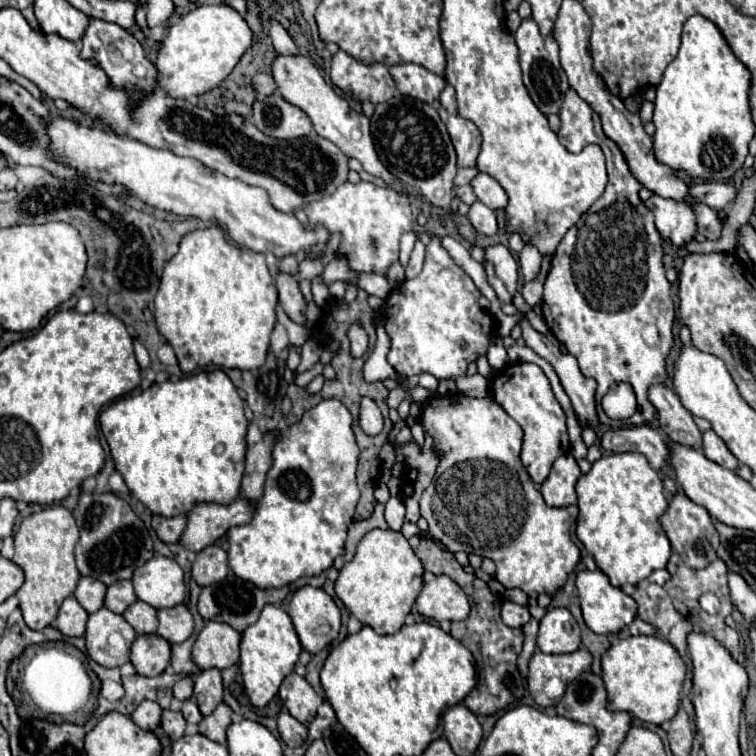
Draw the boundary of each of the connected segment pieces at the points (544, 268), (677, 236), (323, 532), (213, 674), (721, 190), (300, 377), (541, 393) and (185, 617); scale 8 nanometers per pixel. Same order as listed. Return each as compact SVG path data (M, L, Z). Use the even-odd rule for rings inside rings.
M547 254L547 256L543 256L543 264L541 264L541 272L537 274L537 278L535 280L531 280L531 282L527 282L525 286L523 286L523 298L527 300L527 304L531 304L531 306L535 306L535 304L539 304L541 302L541 294L543 294L543 282L545 282L545 276L549 274L549 260L551 260L551 256Z
M651 196L645 206L655 214L655 226L659 234L671 240L675 246L685 246L695 238L697 214L693 212L693 208L689 208L689 204Z
M323 400L303 414L303 418L289 426L283 440L273 446L273 464L267 472L265 494L255 502L253 518L245 526L235 526L227 532L229 566L241 580L253 582L257 588L281 588L303 576L317 576L333 566L333 560L345 554L343 544L347 528L353 522L359 488L355 484L355 470L359 448L351 430L351 414L339 400Z
M217 668L203 670L195 678L195 690L193 700L199 706L203 716L209 716L215 706L223 702L223 684L221 684L221 672Z
M699 182L689 186L689 196L697 200L697 204L709 204L709 208L725 208L735 200L737 190L725 182Z
M317 362L312 369L304 373L298 374L294 380L294 383L305 389L313 378L315 378L317 375L322 374L323 368L324 366L320 362Z
M515 362L507 364L499 370L499 374L491 380L491 390L495 402L503 406L503 410L523 428L523 450L521 450L521 462L533 482L541 486L541 482L547 478L551 464L557 456L567 454L571 444L567 438L567 416L557 402L547 376L537 364L527 362Z
M183 604L157 610L157 616L159 616L157 636L167 640L169 644L179 644L193 634L193 618Z

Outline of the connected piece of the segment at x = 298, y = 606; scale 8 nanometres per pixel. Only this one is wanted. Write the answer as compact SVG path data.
M299 588L289 602L289 616L303 650L309 654L319 654L339 634L341 612L321 588Z

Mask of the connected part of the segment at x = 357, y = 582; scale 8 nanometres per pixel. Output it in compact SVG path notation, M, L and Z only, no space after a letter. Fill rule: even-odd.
M371 530L357 544L357 552L335 580L335 594L345 608L377 634L395 634L423 588L423 566L401 532Z

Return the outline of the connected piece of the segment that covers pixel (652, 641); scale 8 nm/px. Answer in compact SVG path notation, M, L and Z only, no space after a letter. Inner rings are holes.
M655 636L621 638L605 652L601 668L601 678L607 690L607 710L623 710L649 724L663 724L677 714L685 662L669 642Z

